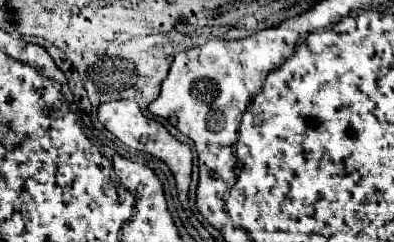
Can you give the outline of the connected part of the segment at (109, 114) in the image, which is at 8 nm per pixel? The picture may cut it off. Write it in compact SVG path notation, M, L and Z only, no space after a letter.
M121 99L121 101L109 101L109 103L103 103L99 109L99 121L103 123L103 127L113 133L117 139L121 139L127 147L131 149L137 149L137 151L145 151L153 157L159 157L161 161L167 163L167 167L173 171L175 175L175 181L177 181L177 195L179 195L179 201L185 209L189 209L189 199L187 199L187 193L189 193L189 185L191 185L191 149L189 145L177 141L159 121L155 119L149 119L145 117L141 111L139 111L139 105L135 101L129 101L129 99Z

